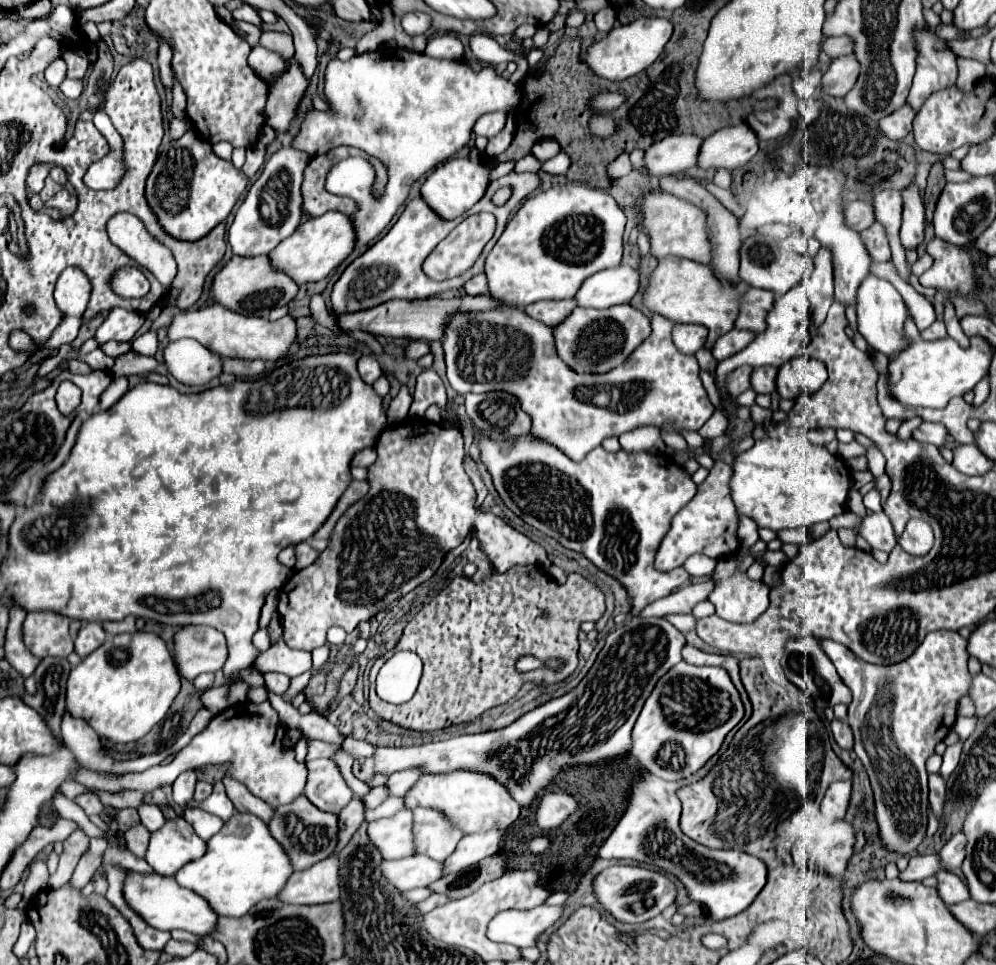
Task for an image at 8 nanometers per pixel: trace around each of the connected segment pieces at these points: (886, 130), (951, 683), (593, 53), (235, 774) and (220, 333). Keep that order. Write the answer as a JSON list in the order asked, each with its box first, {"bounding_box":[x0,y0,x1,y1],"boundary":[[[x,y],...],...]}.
[{"bounding_box":[881,104,917,140],"boundary":[[[905,104],[881,120],[881,130],[883,130],[883,134],[887,134],[887,138],[903,140],[913,130],[915,116],[917,116],[917,112],[909,104]]]},{"bounding_box":[821,630,971,856],"boundary":[[[937,630],[931,632],[921,646],[903,662],[891,666],[877,666],[859,660],[851,650],[843,644],[821,640],[821,648],[833,660],[841,680],[853,694],[853,702],[849,704],[849,726],[855,734],[855,754],[863,762],[871,788],[875,794],[875,816],[879,826],[879,838],[887,852],[907,856],[919,848],[927,832],[927,816],[929,816],[929,788],[927,778],[929,772],[925,770],[927,758],[933,754],[933,748],[949,734],[957,720],[957,706],[963,696],[971,692],[971,674],[967,670],[967,654],[965,654],[967,640],[961,638],[953,630]]]},{"bounding_box":[585,18,673,80],"boundary":[[[639,18],[631,24],[613,28],[605,40],[595,42],[587,50],[585,60],[589,62],[589,68],[597,76],[607,78],[607,80],[625,80],[649,68],[663,54],[671,36],[673,36],[673,24],[667,18]]]},{"bounding_box":[75,702,307,808],"boundary":[[[243,702],[241,706],[231,706],[217,714],[209,726],[197,734],[189,746],[185,746],[169,764],[153,766],[145,772],[127,772],[127,774],[109,774],[109,772],[75,772],[79,784],[91,790],[103,792],[125,792],[125,790],[141,790],[143,794],[153,794],[163,786],[171,786],[179,774],[187,770],[199,770],[211,764],[227,764],[225,776],[235,778],[237,782],[245,784],[251,794],[259,796],[273,808],[291,804],[293,798],[301,796],[307,784],[307,766],[295,760],[295,752],[283,744],[285,726],[279,722],[277,712],[271,708],[269,702],[253,704]]]},{"bounding_box":[169,304,297,360],"boundary":[[[213,304],[199,310],[181,312],[173,318],[173,324],[169,326],[169,338],[181,340],[181,338],[193,338],[207,346],[209,350],[217,352],[223,358],[241,358],[241,360],[279,360],[283,358],[289,348],[297,340],[297,326],[291,316],[285,316],[281,320],[269,322],[267,318],[255,318],[255,316],[241,316],[225,306]]]}]

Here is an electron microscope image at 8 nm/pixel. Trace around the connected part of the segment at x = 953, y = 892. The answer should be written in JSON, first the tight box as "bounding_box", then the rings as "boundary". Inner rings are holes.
{"bounding_box":[935,872,969,906],"boundary":[[[937,872],[935,874],[937,880],[939,880],[939,894],[943,898],[943,902],[947,906],[953,906],[953,904],[959,904],[963,900],[969,898],[969,890],[967,886],[963,884],[963,880],[957,876],[957,874],[951,874],[951,872]]]}

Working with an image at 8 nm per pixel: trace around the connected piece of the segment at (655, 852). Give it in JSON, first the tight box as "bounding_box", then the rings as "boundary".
{"bounding_box":[599,772,765,920],"boundary":[[[645,772],[641,778],[637,778],[637,784],[629,798],[629,806],[627,806],[625,814],[621,816],[621,820],[617,822],[613,834],[599,848],[599,858],[607,858],[607,860],[609,858],[627,858],[627,860],[637,860],[637,862],[645,862],[645,864],[655,864],[657,868],[663,868],[663,870],[675,874],[685,884],[689,898],[703,904],[709,910],[711,920],[723,920],[723,918],[737,916],[757,898],[757,894],[765,886],[765,864],[747,852],[711,850],[711,848],[705,848],[705,846],[693,842],[689,836],[685,836],[683,830],[679,828],[681,802],[675,794],[677,788],[679,788],[679,784],[665,782],[649,772]]]}

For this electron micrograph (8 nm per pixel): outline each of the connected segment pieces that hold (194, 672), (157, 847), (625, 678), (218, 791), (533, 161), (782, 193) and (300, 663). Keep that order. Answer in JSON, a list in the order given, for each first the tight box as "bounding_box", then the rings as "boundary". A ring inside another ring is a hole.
[{"bounding_box":[175,626,227,680],"boundary":[[[187,626],[175,634],[175,662],[179,674],[187,680],[197,678],[203,672],[217,672],[227,660],[227,642],[225,636],[209,626]]]},{"bounding_box":[145,818,207,876],"boundary":[[[175,818],[151,834],[145,860],[157,874],[173,876],[187,862],[201,858],[205,852],[207,844],[197,838],[195,830],[183,818]]]},{"bounding_box":[377,622,747,806],"boundary":[[[631,622],[631,626],[633,628],[617,628],[607,636],[593,668],[571,692],[529,710],[513,724],[499,730],[455,736],[421,746],[377,748],[377,774],[393,774],[411,766],[421,766],[425,772],[473,768],[501,778],[505,786],[509,786],[513,798],[517,798],[521,806],[529,806],[537,792],[545,788],[565,766],[597,764],[629,754],[631,730],[645,700],[649,698],[657,680],[679,662],[681,654],[689,664],[727,670],[737,690],[741,690],[741,698],[745,700],[747,694],[739,680],[735,656],[726,658],[721,654],[722,661],[717,661],[715,658],[720,655],[703,652],[689,644],[685,646],[685,636],[671,622],[645,622],[645,628],[637,628],[639,622]]]},{"bounding_box":[205,782,235,822],"boundary":[[[221,782],[215,784],[215,790],[213,790],[213,794],[207,798],[205,808],[207,808],[209,812],[217,814],[219,818],[223,818],[225,822],[235,814],[235,808],[233,808],[233,804],[231,804],[227,792],[225,792],[225,786],[223,786]]]},{"bounding_box":[513,154,541,172],"boundary":[[[527,154],[525,158],[515,162],[513,172],[539,172],[539,168],[541,168],[541,162],[533,154]]]},{"bounding_box":[739,166,871,304],"boundary":[[[799,166],[791,176],[777,176],[771,182],[755,184],[753,194],[747,202],[747,214],[739,222],[741,230],[753,230],[765,224],[787,224],[797,226],[805,236],[813,236],[833,256],[835,270],[835,300],[841,304],[853,304],[857,286],[869,274],[871,256],[859,236],[845,222],[843,188],[847,172],[833,166]]]},{"bounding_box":[257,636,311,678],"boundary":[[[279,636],[277,642],[271,644],[269,650],[257,658],[257,670],[259,672],[285,672],[287,676],[295,678],[311,668],[311,652],[291,650],[283,636]]]}]

